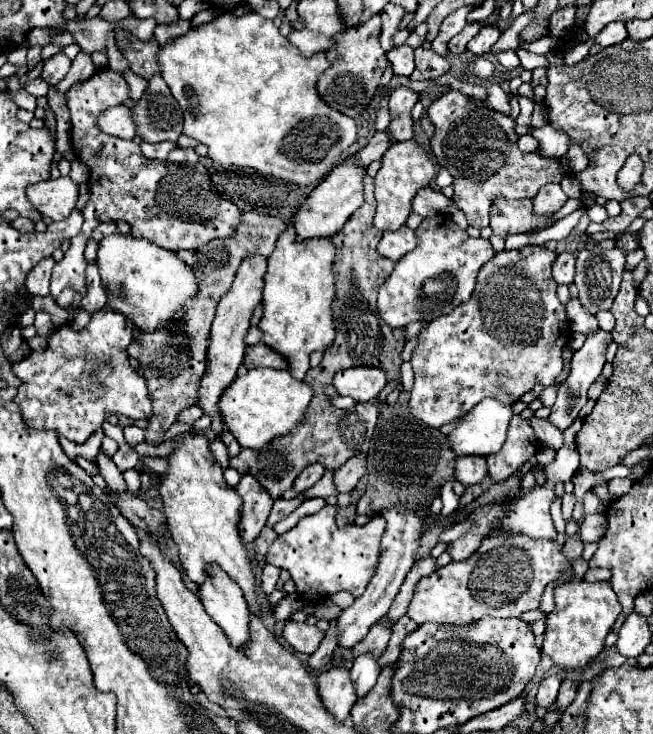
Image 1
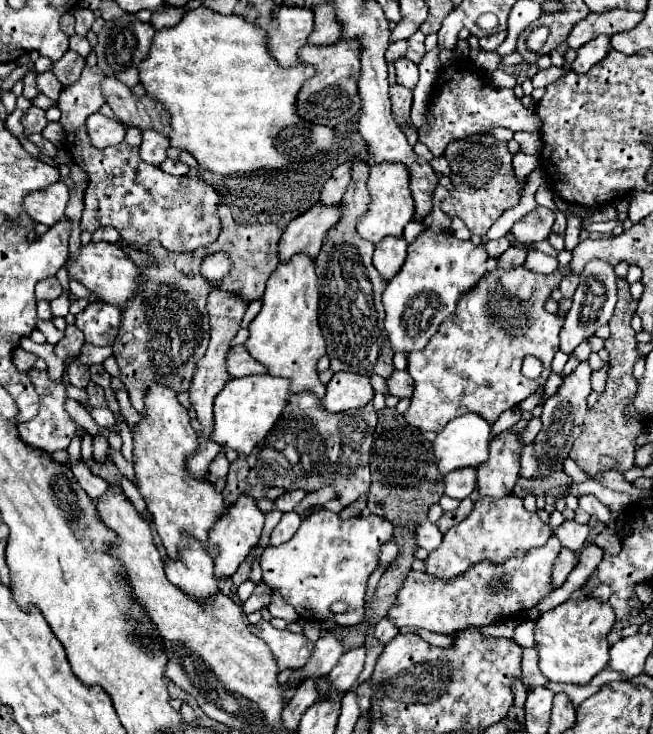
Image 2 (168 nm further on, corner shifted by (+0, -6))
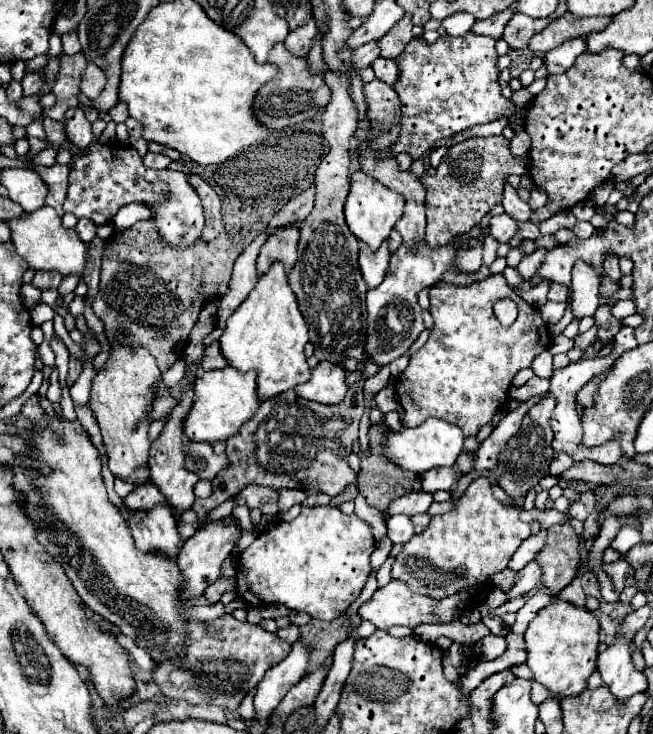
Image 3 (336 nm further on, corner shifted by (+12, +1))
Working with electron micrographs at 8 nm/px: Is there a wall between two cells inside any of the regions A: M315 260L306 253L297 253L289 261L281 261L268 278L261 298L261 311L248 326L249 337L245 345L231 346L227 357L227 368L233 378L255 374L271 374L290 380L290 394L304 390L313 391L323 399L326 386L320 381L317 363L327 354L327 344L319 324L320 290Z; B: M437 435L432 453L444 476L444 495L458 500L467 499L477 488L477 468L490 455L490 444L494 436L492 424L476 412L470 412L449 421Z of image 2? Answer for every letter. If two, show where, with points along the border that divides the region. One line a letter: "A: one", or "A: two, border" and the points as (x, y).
A: two, border (245, 345), (245, 348), (267, 368), (268, 373)
B: two, border (477, 467), (463, 466), (448, 472), (444, 476)

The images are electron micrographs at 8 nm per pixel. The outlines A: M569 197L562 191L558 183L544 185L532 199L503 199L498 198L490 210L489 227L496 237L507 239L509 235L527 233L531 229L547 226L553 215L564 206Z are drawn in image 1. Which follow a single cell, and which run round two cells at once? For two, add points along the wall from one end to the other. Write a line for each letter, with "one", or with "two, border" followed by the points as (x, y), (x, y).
A: two, border (532, 199), (531, 210), (535, 214), (549, 215), (551, 217)

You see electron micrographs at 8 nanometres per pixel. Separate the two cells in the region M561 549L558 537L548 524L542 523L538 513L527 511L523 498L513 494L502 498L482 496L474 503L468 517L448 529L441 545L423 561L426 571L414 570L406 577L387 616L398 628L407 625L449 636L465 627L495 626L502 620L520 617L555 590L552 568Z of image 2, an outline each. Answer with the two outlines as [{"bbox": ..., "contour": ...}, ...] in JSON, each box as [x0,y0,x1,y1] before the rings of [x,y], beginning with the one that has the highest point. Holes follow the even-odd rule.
[{"bbox":[423,494,553,580],"contour":[[[513,494],[502,498],[482,496],[474,503],[468,517],[448,529],[441,545],[423,561],[425,573],[442,580],[453,579],[477,562],[500,563],[510,557],[521,556],[532,548],[547,545],[553,534],[548,524],[542,523],[538,513],[527,511],[523,498]]]},{"bbox":[387,533,561,636],"contour":[[[554,533],[547,545],[532,548],[521,556],[510,557],[500,563],[477,562],[453,579],[442,580],[414,570],[406,577],[387,616],[398,628],[407,625],[449,636],[465,627],[495,626],[502,620],[520,617],[555,590],[552,568],[561,549],[560,540]]]}]

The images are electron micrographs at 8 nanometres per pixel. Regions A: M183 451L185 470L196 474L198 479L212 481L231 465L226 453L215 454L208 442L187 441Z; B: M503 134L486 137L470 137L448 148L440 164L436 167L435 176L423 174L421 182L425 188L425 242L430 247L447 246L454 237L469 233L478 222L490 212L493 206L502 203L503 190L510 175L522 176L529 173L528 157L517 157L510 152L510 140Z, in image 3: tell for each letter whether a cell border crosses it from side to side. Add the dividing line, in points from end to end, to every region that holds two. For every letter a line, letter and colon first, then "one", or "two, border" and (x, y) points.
A: one
B: one

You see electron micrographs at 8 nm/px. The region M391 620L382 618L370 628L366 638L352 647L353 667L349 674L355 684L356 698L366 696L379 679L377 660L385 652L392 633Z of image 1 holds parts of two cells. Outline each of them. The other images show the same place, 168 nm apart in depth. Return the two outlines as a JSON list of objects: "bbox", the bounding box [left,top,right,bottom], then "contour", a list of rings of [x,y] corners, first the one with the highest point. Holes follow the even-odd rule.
[{"bbox":[352,618,392,660],"contour":[[[382,618],[379,622],[375,623],[368,631],[368,634],[366,634],[366,638],[352,647],[353,660],[357,659],[357,656],[364,652],[375,656],[378,660],[388,646],[391,638],[392,626],[391,620],[385,618]]]},{"bbox":[349,652,380,700],"contour":[[[367,652],[353,660],[353,667],[351,667],[349,674],[351,675],[352,684],[355,684],[357,700],[362,699],[372,690],[379,679],[380,670],[375,656]]]}]

